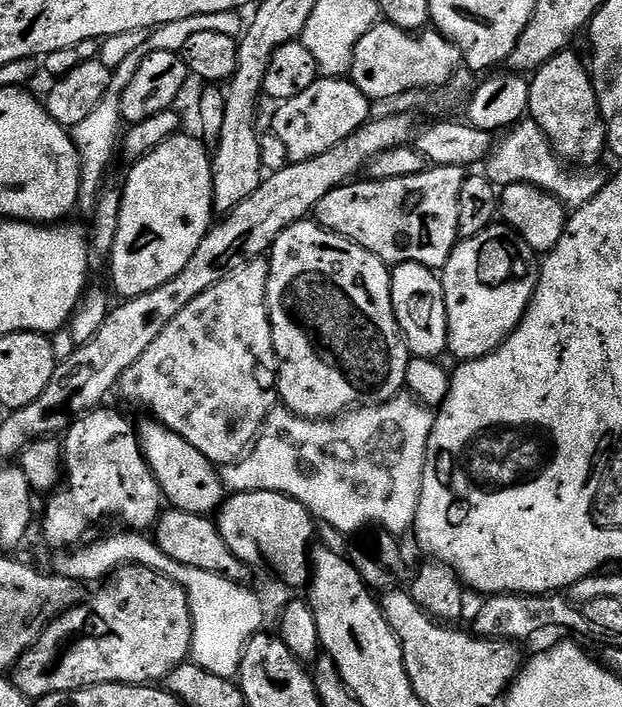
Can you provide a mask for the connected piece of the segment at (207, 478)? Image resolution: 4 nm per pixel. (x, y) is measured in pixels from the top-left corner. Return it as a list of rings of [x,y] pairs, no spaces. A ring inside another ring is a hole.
[[[155,422],[147,423],[142,426],[139,425],[138,428],[140,449],[144,451],[146,462],[158,482],[161,497],[171,507],[182,510],[186,514],[211,517],[226,499],[226,489],[221,480],[221,473],[218,471],[217,465],[210,463],[206,458],[206,454],[202,454],[202,450],[194,450],[194,446],[190,446],[190,442],[186,442],[184,438],[178,434],[174,434],[166,426]]]

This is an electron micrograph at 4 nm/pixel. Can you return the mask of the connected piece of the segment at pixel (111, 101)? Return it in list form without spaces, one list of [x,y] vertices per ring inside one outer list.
[[[237,11],[219,12],[218,14],[195,15],[194,18],[180,19],[178,22],[166,23],[162,27],[151,31],[142,30],[127,31],[126,34],[118,34],[107,37],[100,46],[98,58],[108,68],[113,69],[110,86],[102,101],[95,107],[85,121],[71,129],[70,135],[75,142],[75,148],[79,152],[80,160],[80,188],[77,211],[86,220],[93,218],[101,196],[102,178],[112,160],[112,156],[118,150],[122,136],[123,120],[121,118],[121,98],[126,88],[134,78],[142,62],[154,52],[179,52],[181,53],[191,35],[202,34],[203,31],[212,30],[215,33],[227,36],[239,37],[243,33],[244,20]]]

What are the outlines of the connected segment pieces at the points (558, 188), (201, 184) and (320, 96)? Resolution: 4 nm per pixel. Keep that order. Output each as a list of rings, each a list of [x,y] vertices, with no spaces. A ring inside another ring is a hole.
[[[521,122],[515,125],[504,138],[501,144],[499,141],[495,145],[494,151],[486,161],[488,167],[486,175],[493,184],[497,186],[533,184],[543,192],[549,192],[561,204],[572,210],[586,206],[603,190],[605,177],[600,177],[596,170],[569,170],[565,167],[560,157],[552,151],[552,145],[537,124]]]
[[[184,135],[169,136],[157,148],[135,161],[124,180],[124,186],[122,185],[117,237],[114,238],[110,255],[112,284],[120,298],[150,294],[150,290],[158,290],[158,286],[166,286],[170,278],[182,274],[186,262],[194,258],[202,238],[206,238],[206,234],[213,227],[212,158],[203,139],[195,135]]]
[[[318,78],[314,82],[314,86],[310,86],[310,90],[298,94],[298,98],[290,98],[276,108],[278,110],[272,116],[270,132],[271,135],[276,136],[285,144],[286,154],[291,163],[306,162],[318,154],[326,154],[326,150],[338,146],[338,142],[350,138],[350,134],[354,134],[354,130],[358,130],[362,125],[367,124],[370,119],[368,107],[370,107],[369,98],[359,90],[358,86],[352,84],[350,79]]]

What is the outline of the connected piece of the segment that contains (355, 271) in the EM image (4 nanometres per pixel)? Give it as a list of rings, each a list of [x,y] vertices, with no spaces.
[[[312,218],[297,220],[272,243],[270,259],[268,260],[268,317],[270,318],[270,330],[272,341],[276,351],[276,366],[278,369],[278,400],[284,408],[307,420],[331,420],[344,415],[349,410],[358,408],[372,408],[375,404],[385,404],[405,391],[407,378],[407,364],[410,353],[404,336],[394,314],[392,305],[392,273],[389,265],[370,254],[362,246],[358,246],[352,240],[339,236],[336,232],[330,232]]]

